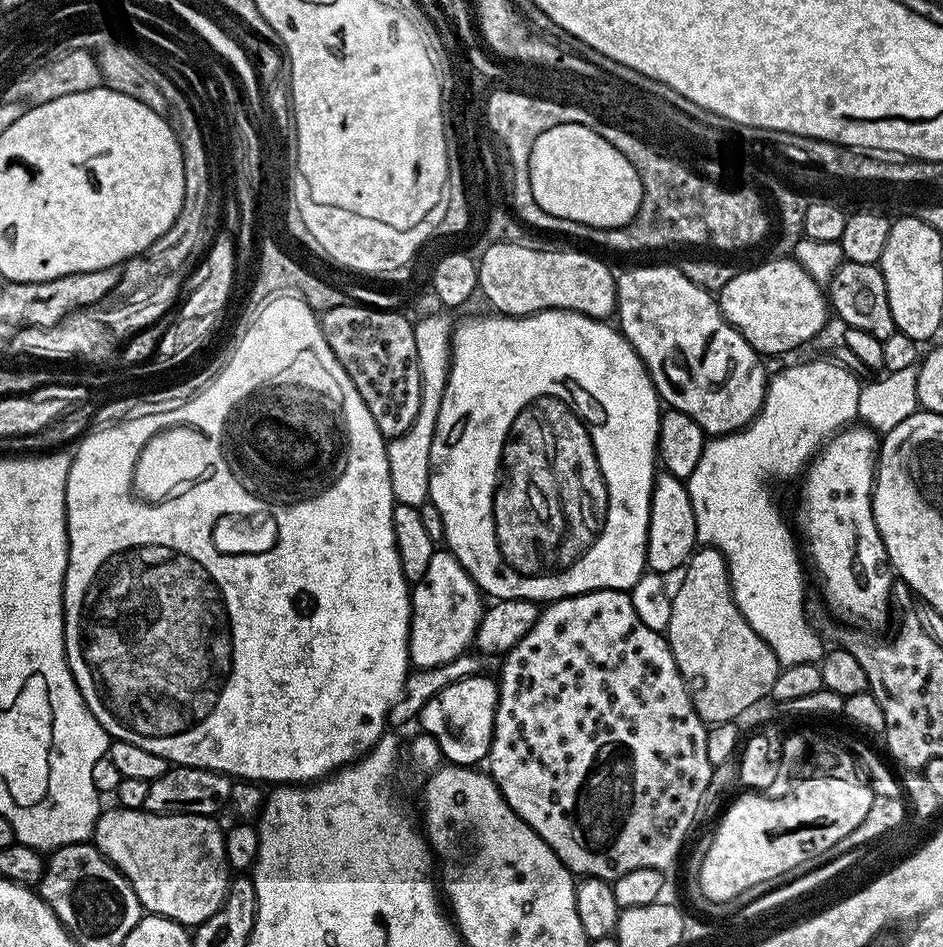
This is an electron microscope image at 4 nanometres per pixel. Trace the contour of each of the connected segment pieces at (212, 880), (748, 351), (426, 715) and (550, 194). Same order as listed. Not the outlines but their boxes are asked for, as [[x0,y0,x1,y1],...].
[[94,806,230,926],[614,264,770,438],[418,674,498,766],[528,123,642,228]]

